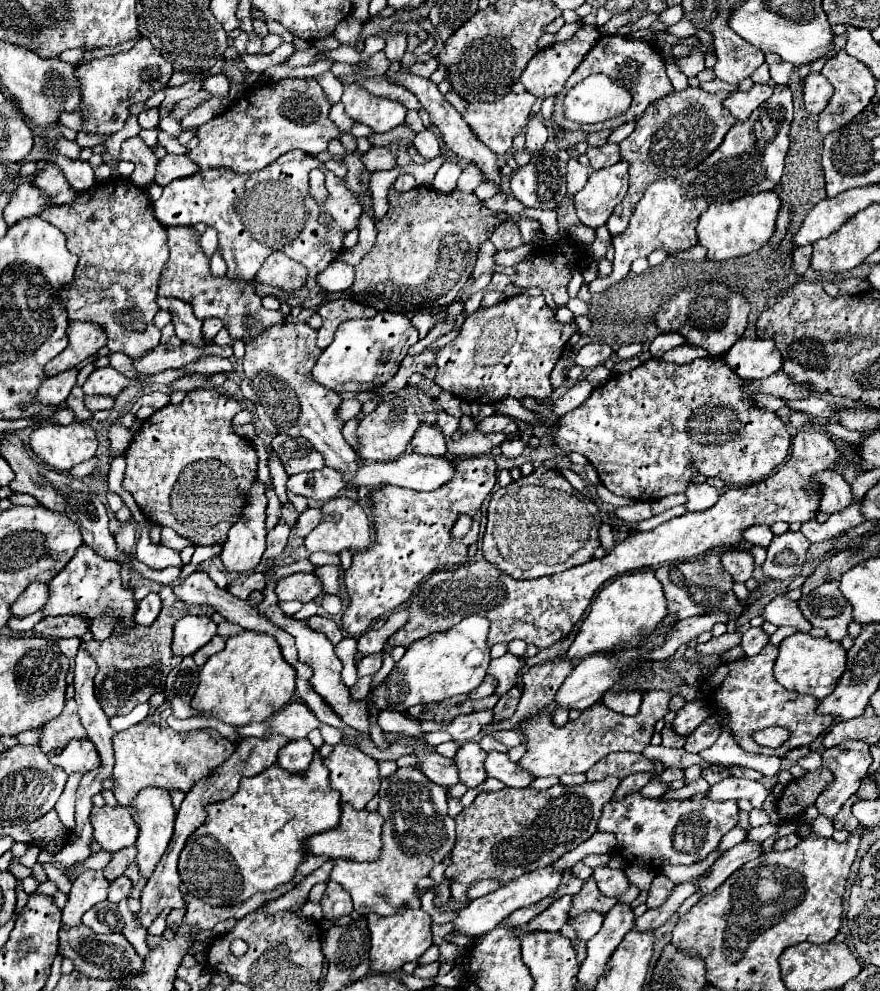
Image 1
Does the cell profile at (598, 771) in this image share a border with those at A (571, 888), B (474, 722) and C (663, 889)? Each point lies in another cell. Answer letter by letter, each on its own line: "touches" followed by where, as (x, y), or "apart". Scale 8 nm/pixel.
A: apart
B: apart
C: apart

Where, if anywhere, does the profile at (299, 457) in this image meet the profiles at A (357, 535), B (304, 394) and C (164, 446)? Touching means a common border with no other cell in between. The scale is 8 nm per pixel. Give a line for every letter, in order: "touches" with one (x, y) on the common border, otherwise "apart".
A: apart
B: touches (307, 441)
C: apart

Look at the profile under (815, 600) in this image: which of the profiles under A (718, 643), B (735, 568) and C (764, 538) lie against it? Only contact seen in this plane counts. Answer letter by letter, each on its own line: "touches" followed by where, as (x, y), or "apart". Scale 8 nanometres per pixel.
A: apart
B: apart
C: apart

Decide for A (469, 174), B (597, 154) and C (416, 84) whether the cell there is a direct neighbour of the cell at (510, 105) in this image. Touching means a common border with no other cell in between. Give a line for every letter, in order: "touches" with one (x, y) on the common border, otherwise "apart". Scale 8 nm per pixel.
A: apart
B: apart
C: touches (476, 137)

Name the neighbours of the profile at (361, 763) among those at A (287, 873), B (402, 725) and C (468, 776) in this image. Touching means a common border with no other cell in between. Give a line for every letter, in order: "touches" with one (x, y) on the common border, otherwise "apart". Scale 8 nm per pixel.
A: touches (329, 782)
B: apart
C: apart

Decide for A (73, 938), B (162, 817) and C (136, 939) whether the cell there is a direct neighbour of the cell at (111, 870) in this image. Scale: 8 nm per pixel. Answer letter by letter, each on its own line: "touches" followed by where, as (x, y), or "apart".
A: apart
B: touches (136, 853)
C: apart

